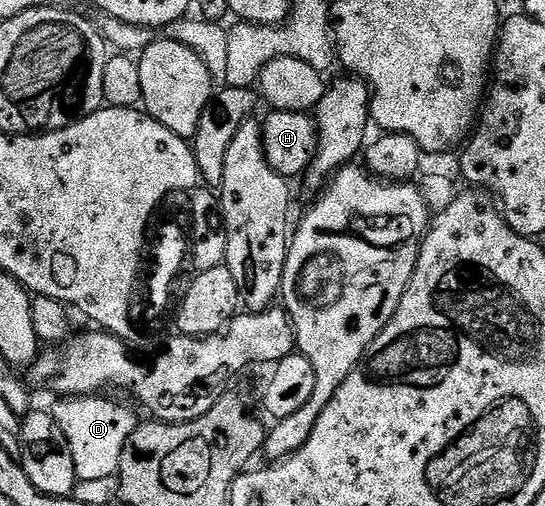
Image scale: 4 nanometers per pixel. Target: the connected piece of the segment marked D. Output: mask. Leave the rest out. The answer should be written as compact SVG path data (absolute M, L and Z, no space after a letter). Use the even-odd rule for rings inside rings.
M99 395L61 397L50 406L51 416L65 433L69 449L72 450L76 478L96 480L116 476L120 465L121 450L125 441L134 433L139 424L139 417L123 405Z

